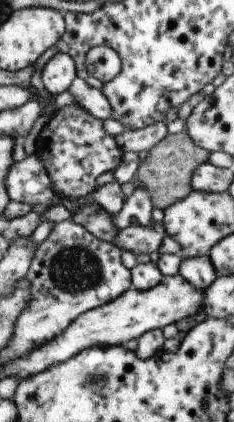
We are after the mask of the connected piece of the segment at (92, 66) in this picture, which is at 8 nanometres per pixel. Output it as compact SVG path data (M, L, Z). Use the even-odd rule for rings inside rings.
M98 45L88 50L84 66L89 76L97 78L104 84L119 74L121 60L119 59L119 54L113 48Z

